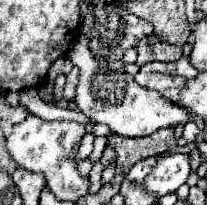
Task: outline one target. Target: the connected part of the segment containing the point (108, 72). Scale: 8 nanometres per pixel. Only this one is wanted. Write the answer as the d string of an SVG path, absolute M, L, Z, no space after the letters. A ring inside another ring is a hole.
M82 34L74 42L70 50L72 64L80 68L80 80L76 84L76 94L74 102L80 112L90 116L94 122L102 122L112 128L118 136L124 138L140 138L140 136L150 136L152 132L160 128L170 128L178 124L186 124L190 120L188 110L178 108L172 104L168 98L162 98L158 92L142 88L136 84L136 80L126 74L124 64L120 60L100 60L94 58L88 38Z

